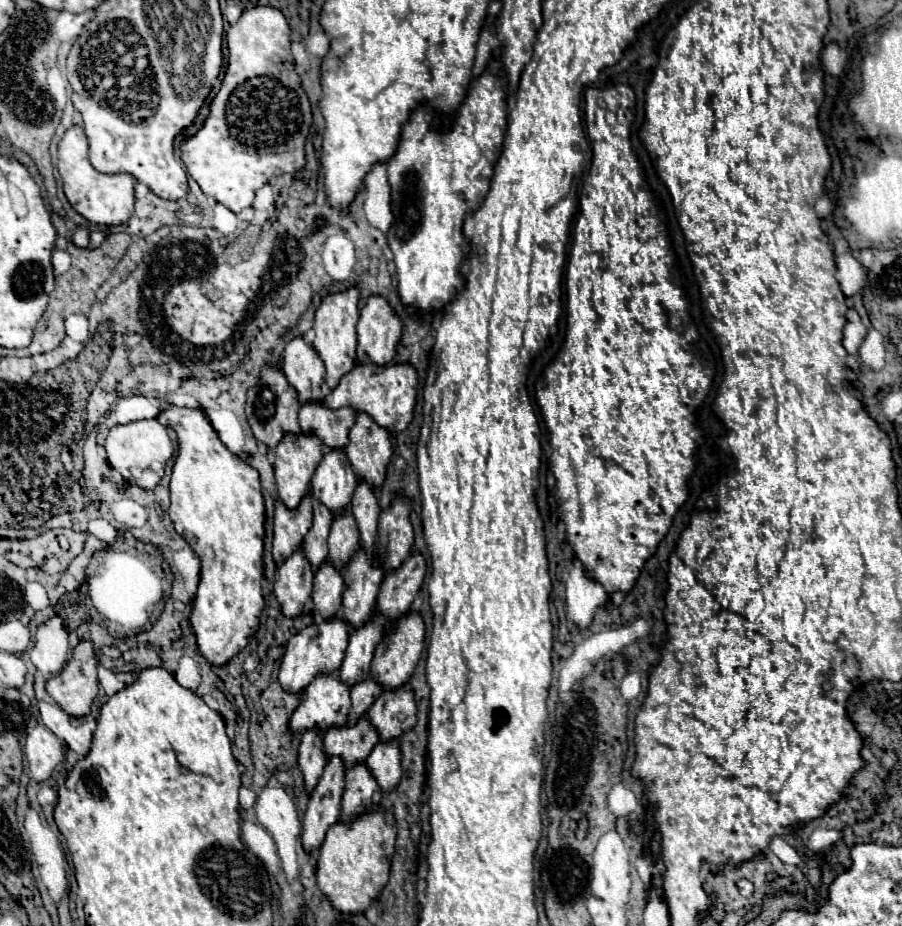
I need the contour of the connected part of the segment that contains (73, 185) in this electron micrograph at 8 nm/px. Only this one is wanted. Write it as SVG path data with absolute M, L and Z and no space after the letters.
M78 126L66 130L64 138L58 144L58 172L68 202L88 222L110 228L126 224L130 220L134 212L134 178L130 174L108 176L94 170L88 160L88 140L84 136L84 130Z

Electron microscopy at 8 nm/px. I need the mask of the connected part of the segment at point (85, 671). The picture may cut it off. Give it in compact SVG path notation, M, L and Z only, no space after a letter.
M82 640L74 648L74 656L66 668L56 678L48 680L46 690L70 716L86 716L90 714L92 700L98 694L96 668L98 658L94 646L88 640Z

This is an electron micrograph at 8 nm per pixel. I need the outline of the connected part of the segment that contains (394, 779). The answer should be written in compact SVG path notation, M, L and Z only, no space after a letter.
M396 740L380 742L368 756L368 770L372 770L372 778L376 778L382 792L392 792L402 776L400 768L400 748Z

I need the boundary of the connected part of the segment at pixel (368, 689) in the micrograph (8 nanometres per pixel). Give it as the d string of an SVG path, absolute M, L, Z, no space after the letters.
M364 680L356 686L352 686L352 690L350 690L352 710L348 714L348 722L356 722L356 718L360 718L360 714L366 714L368 708L372 706L372 702L376 700L376 694L382 694L382 690L372 680Z

